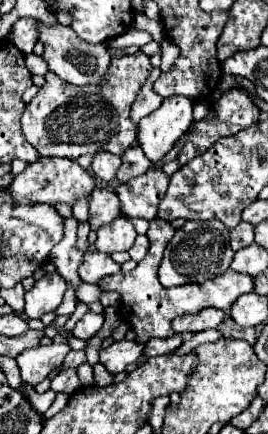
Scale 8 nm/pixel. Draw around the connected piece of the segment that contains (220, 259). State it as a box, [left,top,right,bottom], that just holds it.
[158,219,234,287]

